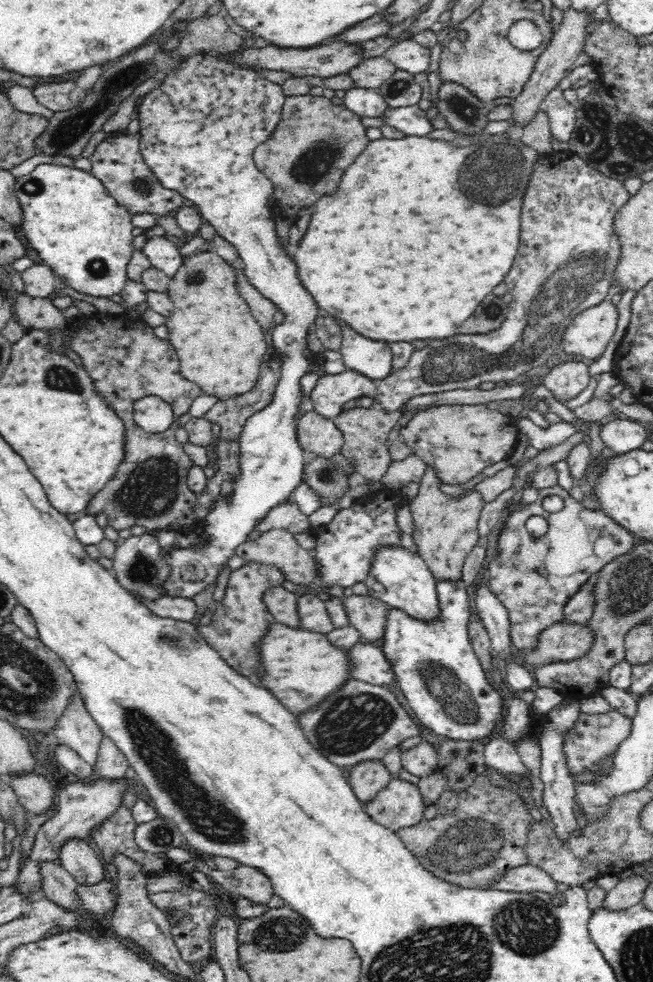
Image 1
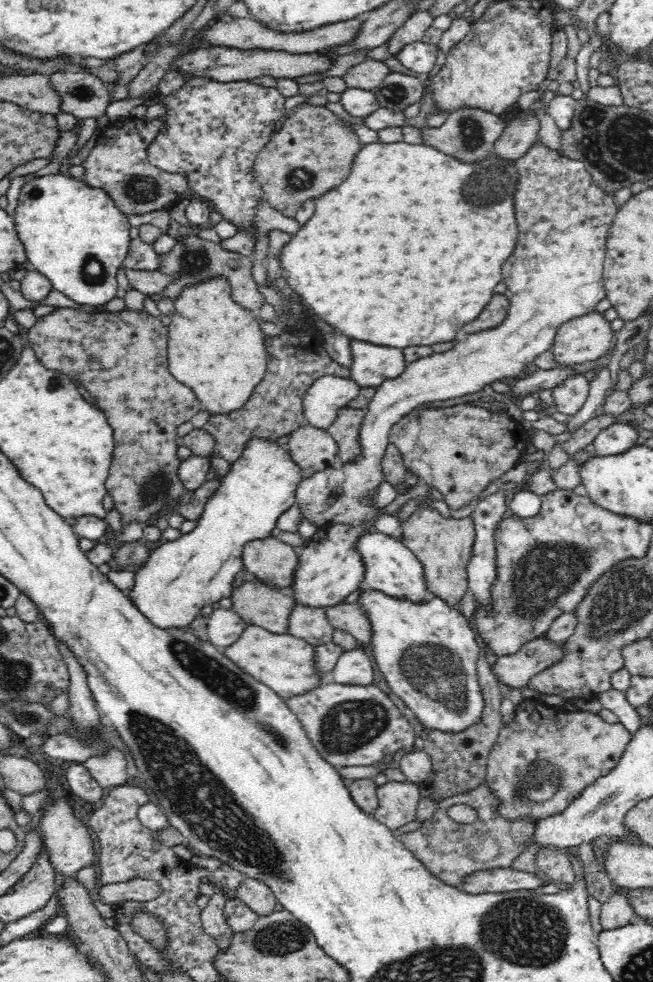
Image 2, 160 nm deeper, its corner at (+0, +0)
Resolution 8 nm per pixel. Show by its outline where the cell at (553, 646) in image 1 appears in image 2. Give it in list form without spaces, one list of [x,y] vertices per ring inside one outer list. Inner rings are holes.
[[[544,634],[529,640],[518,652],[498,657],[493,669],[502,686],[519,689],[538,672],[560,662],[565,654],[565,641],[554,641]]]

